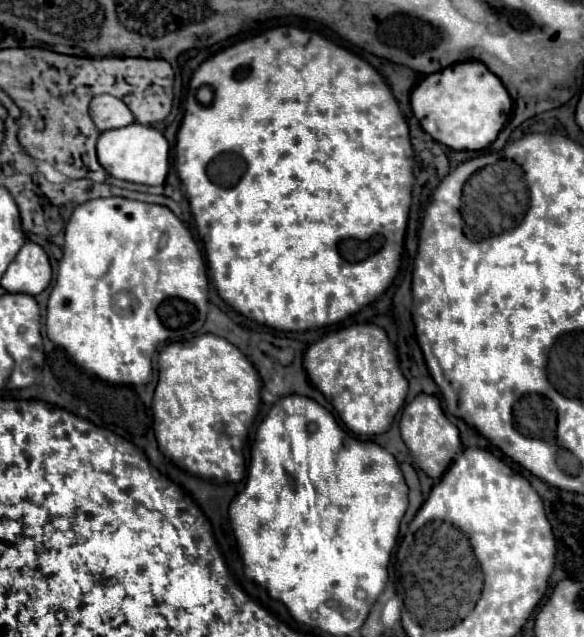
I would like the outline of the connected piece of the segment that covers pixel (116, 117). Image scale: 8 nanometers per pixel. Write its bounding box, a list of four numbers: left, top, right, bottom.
[89,95,135,131]

